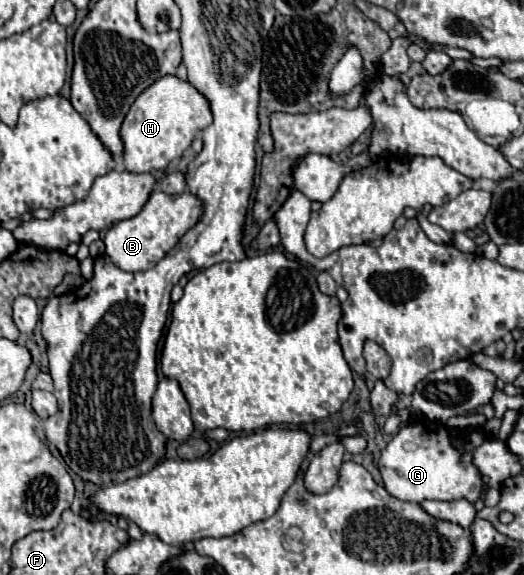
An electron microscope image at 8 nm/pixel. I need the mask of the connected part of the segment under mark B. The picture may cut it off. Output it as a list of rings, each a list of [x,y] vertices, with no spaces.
[[[153,190],[143,210],[127,220],[113,224],[105,234],[105,252],[107,256],[127,272],[139,272],[153,268],[165,254],[179,242],[179,238],[191,230],[203,216],[203,202],[191,194],[189,190],[183,194],[165,194],[161,190]]]

